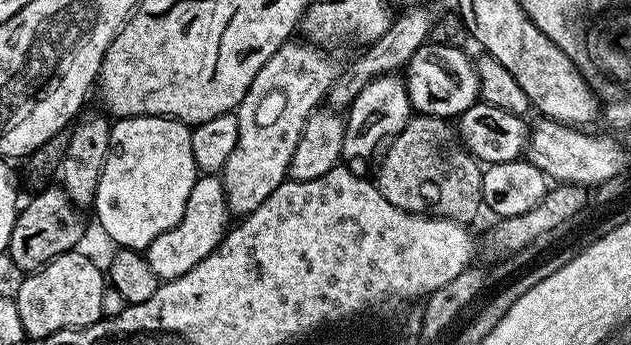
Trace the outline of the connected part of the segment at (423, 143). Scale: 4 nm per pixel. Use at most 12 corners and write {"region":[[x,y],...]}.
{"region":[[442,116],[390,137],[379,192],[412,214],[468,222],[483,168]]}

